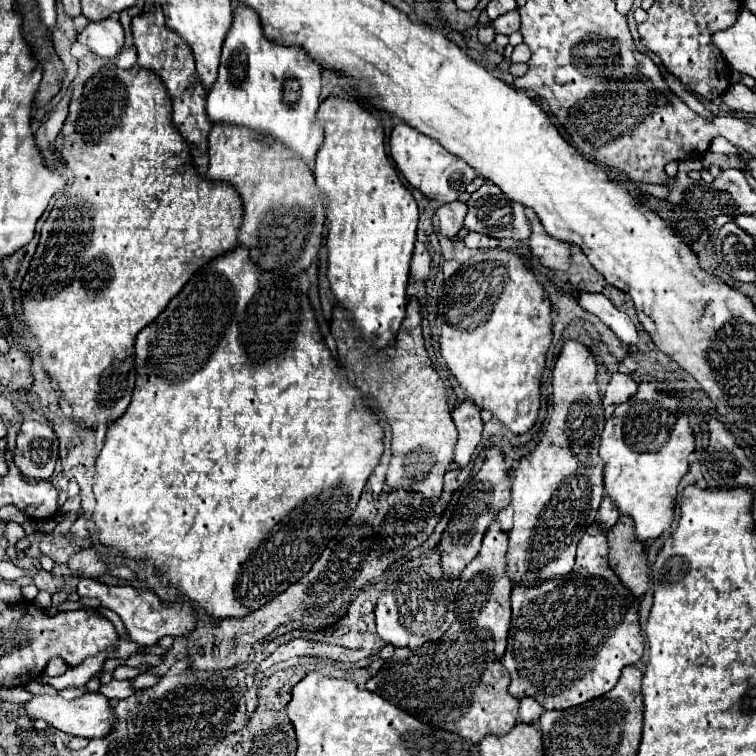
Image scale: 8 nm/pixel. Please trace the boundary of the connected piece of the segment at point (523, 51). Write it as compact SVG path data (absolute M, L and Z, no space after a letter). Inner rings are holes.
M522 43L514 47L510 60L512 62L527 63L531 57L529 47Z

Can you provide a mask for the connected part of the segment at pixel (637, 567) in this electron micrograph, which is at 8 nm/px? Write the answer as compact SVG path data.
M621 516L609 530L609 566L637 598L645 594L649 586L647 552L645 544L635 540L635 530L627 516Z

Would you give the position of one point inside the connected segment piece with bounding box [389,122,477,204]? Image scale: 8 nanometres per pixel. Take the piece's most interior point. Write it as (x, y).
(427, 166)

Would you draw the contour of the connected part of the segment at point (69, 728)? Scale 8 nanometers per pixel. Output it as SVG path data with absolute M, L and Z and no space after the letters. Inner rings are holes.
M87 692L87 694L83 694L81 698L75 698L75 700L65 700L59 694L55 694L55 696L35 696L31 702L21 706L21 714L23 712L29 714L31 720L41 718L61 732L67 732L71 736L83 736L83 738L89 738L89 740L105 736L115 726L115 714L113 714L113 708L109 706L109 698L99 694L99 692Z

